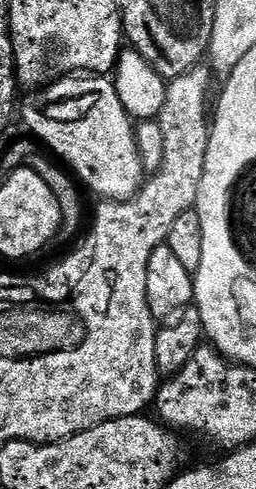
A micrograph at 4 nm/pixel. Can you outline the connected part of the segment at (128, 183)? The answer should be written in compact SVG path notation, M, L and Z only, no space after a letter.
M71 74L45 85L44 90L35 91L27 96L30 97L27 100L25 97L20 104L20 120L35 132L33 135L39 141L42 139L51 148L49 151L59 161L67 160L62 162L68 165L69 171L83 185L86 183L96 195L102 196L98 198L103 201L130 200L138 195L138 190L144 183L144 173L140 150L136 150L135 121L120 102L120 94L114 89L113 79L103 78L98 74L91 75L89 78Z

